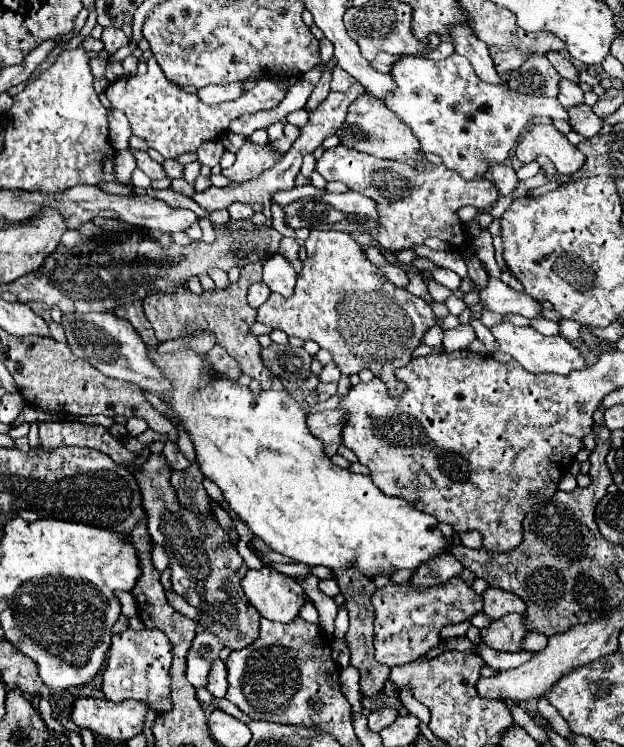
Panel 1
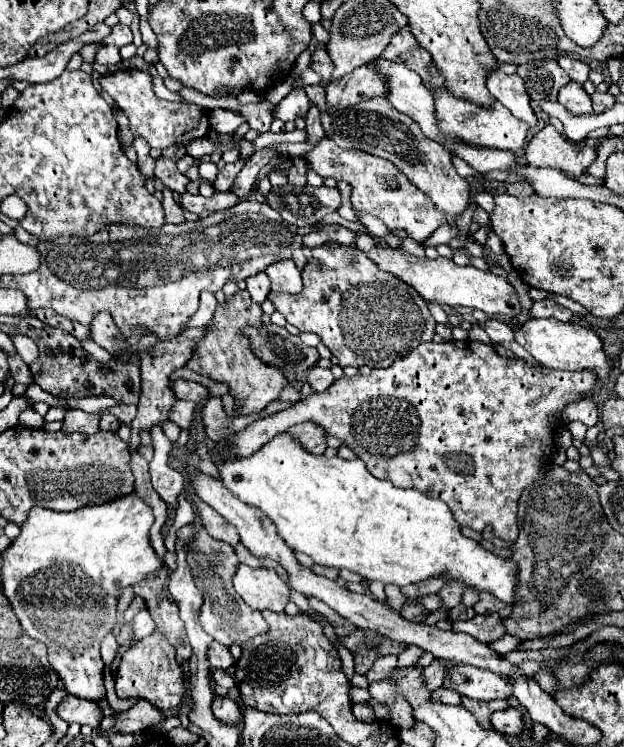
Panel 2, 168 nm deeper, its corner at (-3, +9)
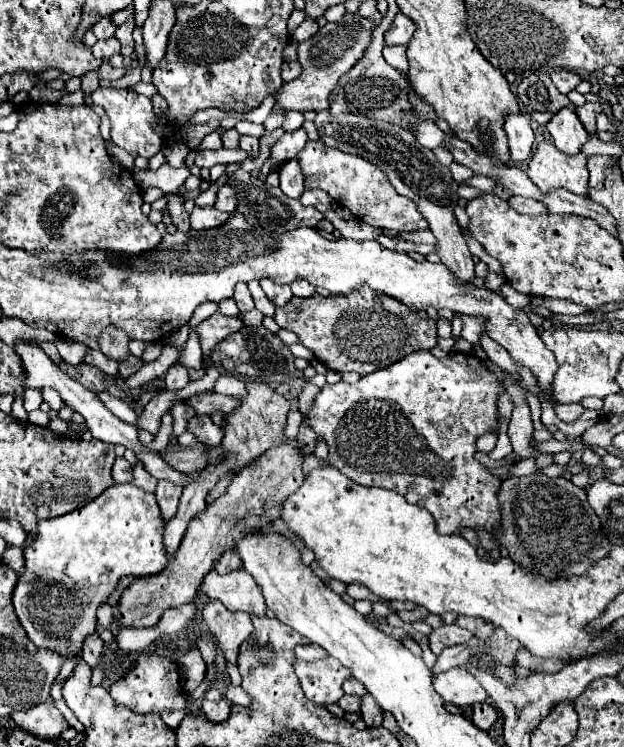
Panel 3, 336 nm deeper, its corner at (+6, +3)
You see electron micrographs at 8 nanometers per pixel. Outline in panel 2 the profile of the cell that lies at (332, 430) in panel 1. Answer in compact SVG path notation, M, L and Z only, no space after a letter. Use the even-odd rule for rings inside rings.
M300 423L296 427L288 429L288 435L300 441L300 445L310 451L312 455L322 455L326 449L326 433L320 431L320 427L314 427L314 423Z

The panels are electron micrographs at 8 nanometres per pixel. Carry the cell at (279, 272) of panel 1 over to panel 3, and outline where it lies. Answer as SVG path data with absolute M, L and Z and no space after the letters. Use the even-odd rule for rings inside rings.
M263 279L259 283L261 283L261 289L265 291L265 295L269 297L269 301L273 301L277 307L287 305L291 301L291 297L293 297L289 285L277 285L277 283L267 281L267 279Z

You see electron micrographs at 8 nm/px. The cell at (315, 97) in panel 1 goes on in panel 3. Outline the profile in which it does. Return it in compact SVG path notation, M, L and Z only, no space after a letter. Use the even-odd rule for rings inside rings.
M297 157L295 159L289 159L287 163L281 165L279 169L279 181L281 181L281 191L287 195L287 197L301 197L301 193L305 191L305 183L303 183L303 173L299 169L299 161Z

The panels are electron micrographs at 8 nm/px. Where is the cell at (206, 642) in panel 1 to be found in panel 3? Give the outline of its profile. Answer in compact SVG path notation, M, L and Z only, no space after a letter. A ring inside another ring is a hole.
M227 685L225 699L229 699L233 705L241 705L241 707L249 707L249 703L251 703L251 697L241 687L235 687L235 685Z

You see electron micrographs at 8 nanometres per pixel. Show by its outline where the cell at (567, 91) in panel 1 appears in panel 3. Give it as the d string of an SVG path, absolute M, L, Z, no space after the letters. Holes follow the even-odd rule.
M571 107L559 109L559 113L555 113L547 123L547 131L553 137L555 147L567 155L577 155L581 151L581 145L589 139L583 123Z

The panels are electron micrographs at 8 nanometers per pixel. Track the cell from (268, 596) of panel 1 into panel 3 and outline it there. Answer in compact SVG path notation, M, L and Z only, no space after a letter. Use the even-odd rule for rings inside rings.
M211 569L201 589L209 599L219 599L229 611L247 611L257 617L263 617L267 611L259 585L245 569L237 569L229 575L219 575Z

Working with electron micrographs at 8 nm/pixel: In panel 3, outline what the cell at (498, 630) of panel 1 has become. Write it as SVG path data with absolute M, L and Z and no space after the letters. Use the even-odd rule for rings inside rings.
M453 623L453 625L443 625L439 629L433 629L433 633L429 635L429 645L431 645L431 651L439 655L445 647L467 643L471 637L473 637L471 631L461 629L459 625Z

